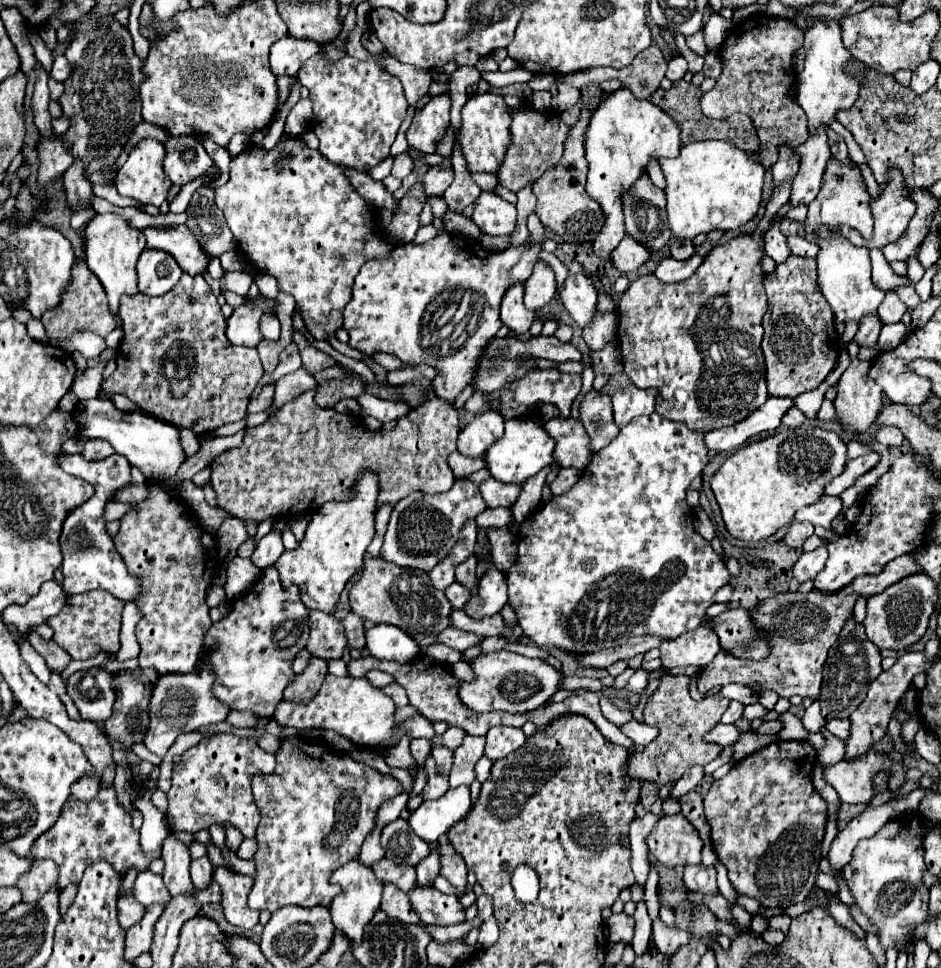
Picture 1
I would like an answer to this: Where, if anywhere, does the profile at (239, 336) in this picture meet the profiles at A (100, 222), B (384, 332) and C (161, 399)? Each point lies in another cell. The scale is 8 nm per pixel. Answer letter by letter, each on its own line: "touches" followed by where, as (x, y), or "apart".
A: apart
B: apart
C: touches (232, 343)

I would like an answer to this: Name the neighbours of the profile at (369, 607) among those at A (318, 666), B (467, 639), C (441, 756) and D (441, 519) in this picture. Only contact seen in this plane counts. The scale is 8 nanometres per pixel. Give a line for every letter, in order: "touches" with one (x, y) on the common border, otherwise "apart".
A: apart
B: touches (440, 633)
C: apart
D: touches (403, 566)

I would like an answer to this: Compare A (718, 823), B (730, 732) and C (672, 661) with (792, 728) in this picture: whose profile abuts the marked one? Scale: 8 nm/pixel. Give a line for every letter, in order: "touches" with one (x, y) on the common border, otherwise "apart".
A: touches (793, 740)
B: apart
C: apart

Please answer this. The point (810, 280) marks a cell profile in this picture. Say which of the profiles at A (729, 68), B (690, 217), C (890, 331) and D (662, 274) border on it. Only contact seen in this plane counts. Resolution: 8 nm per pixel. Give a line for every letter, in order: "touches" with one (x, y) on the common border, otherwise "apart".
A: apart
B: apart
C: apart
D: apart

